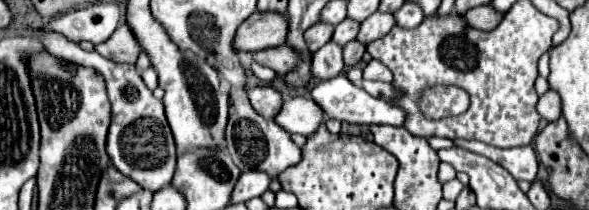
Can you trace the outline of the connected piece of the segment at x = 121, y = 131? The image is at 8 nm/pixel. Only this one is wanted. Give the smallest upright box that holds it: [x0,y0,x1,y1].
[19,30,175,192]

